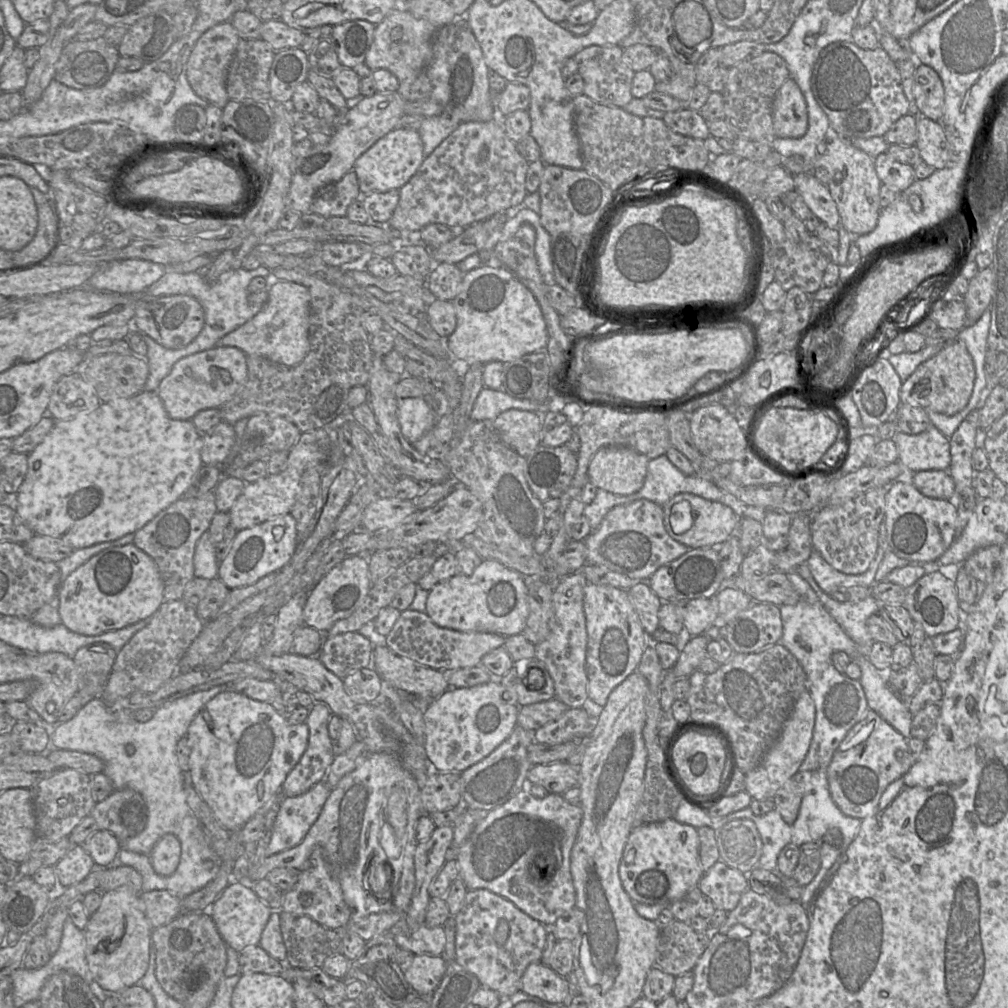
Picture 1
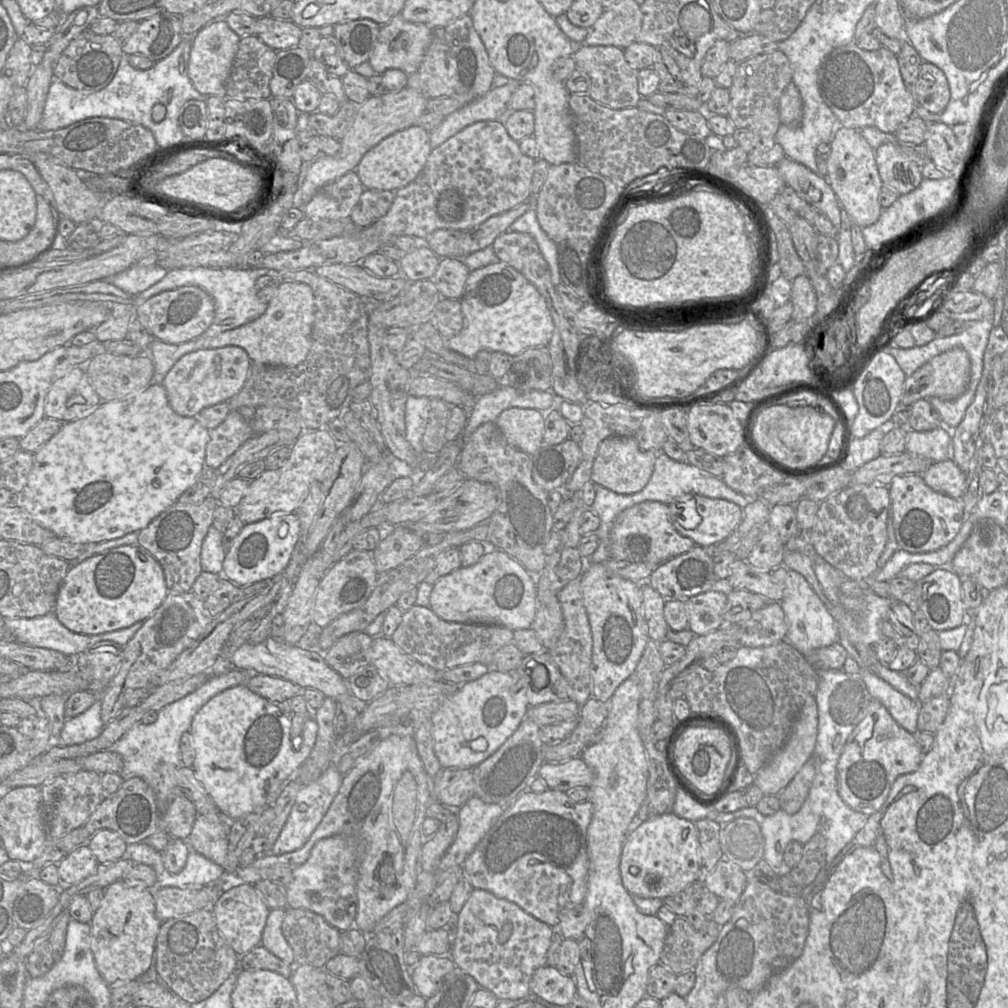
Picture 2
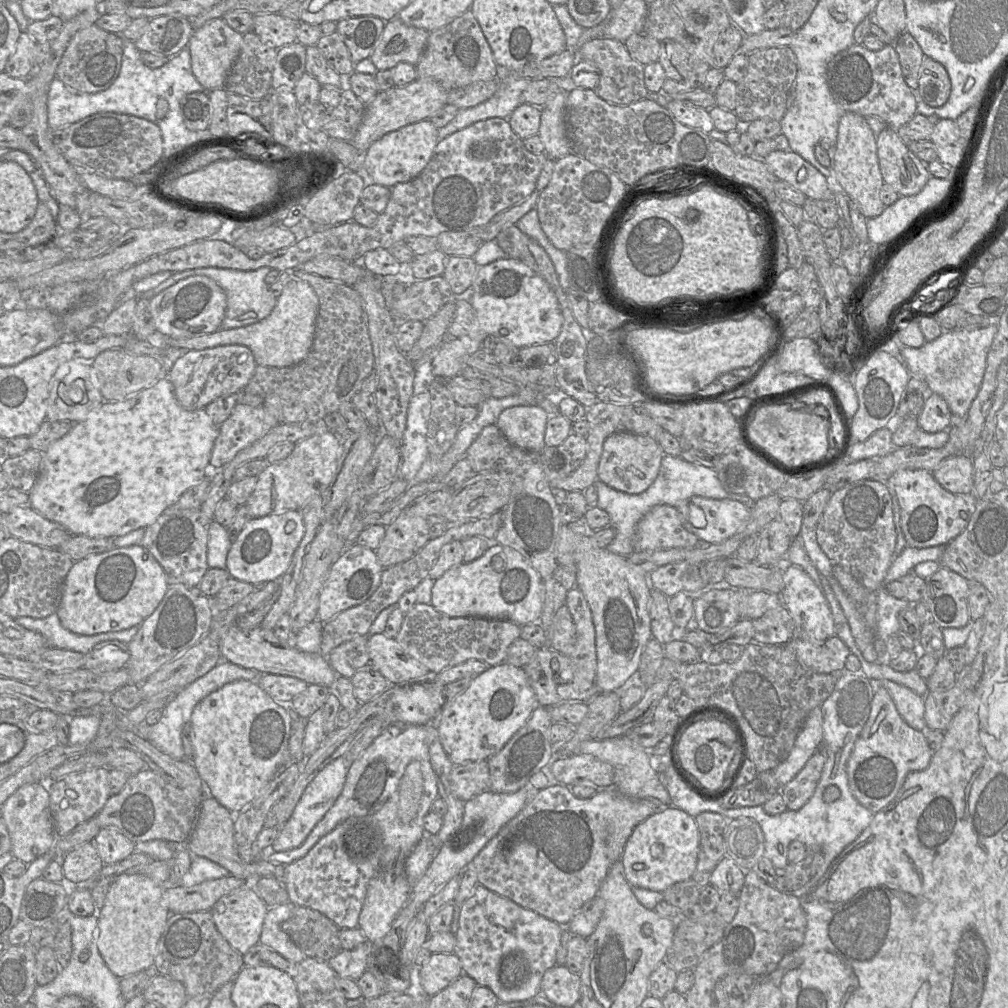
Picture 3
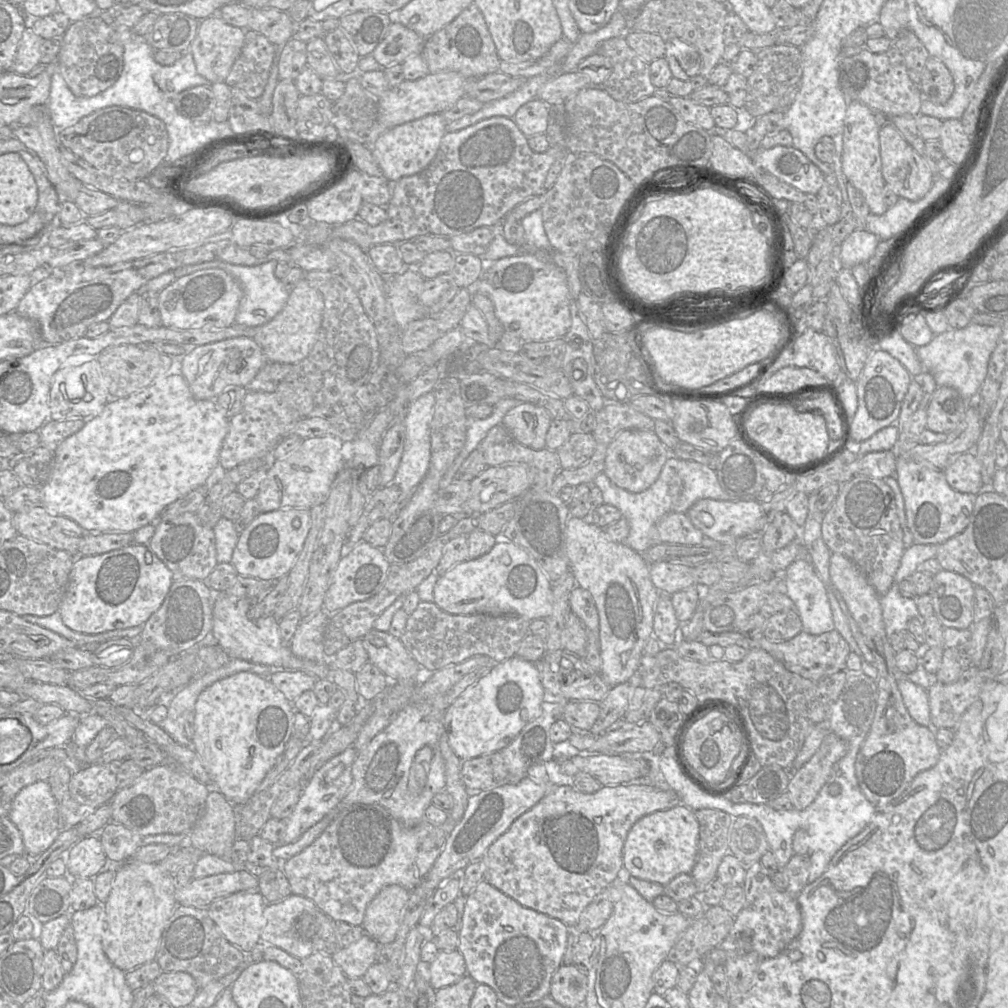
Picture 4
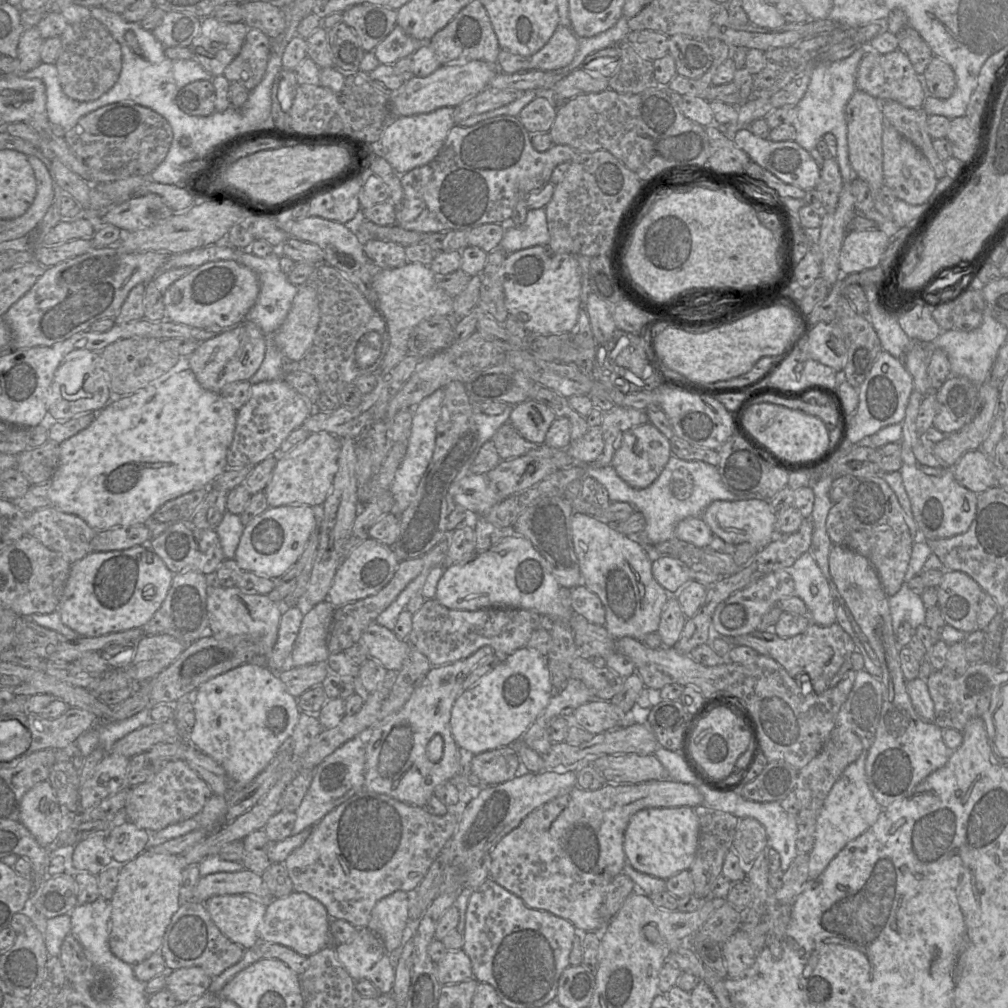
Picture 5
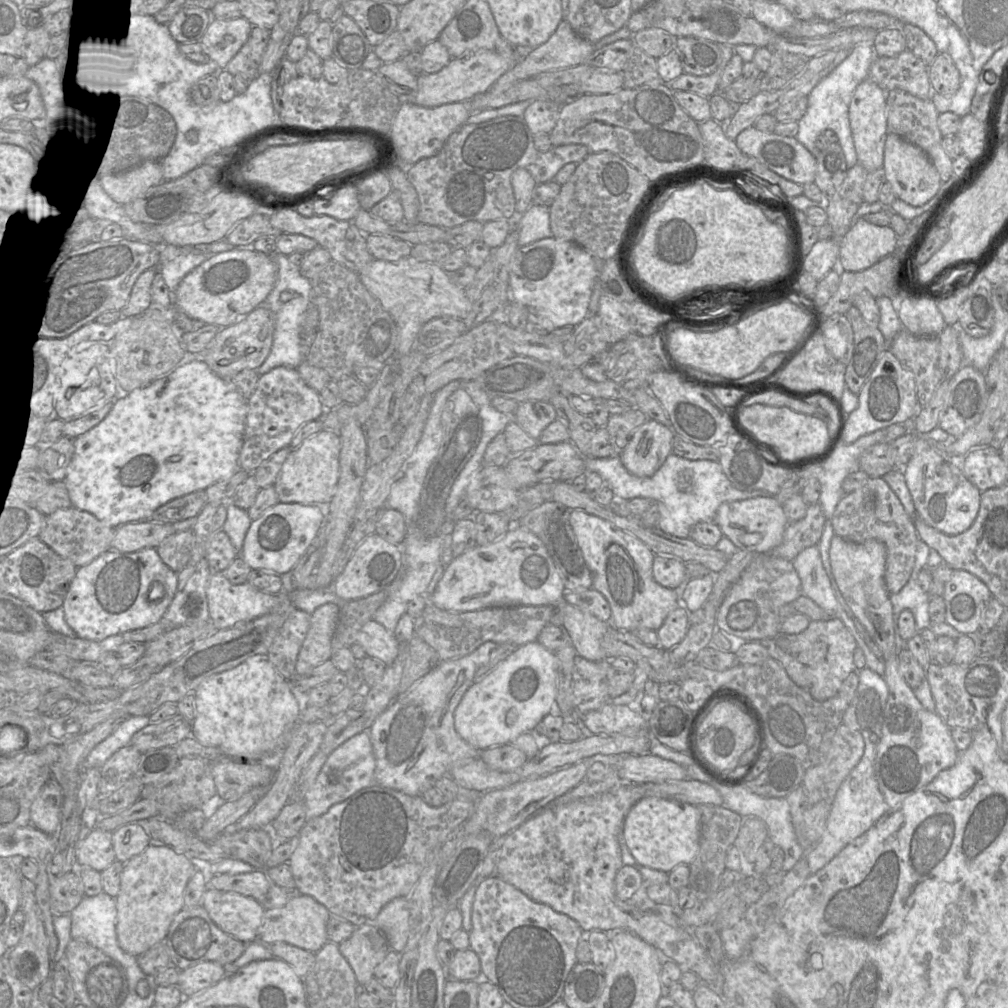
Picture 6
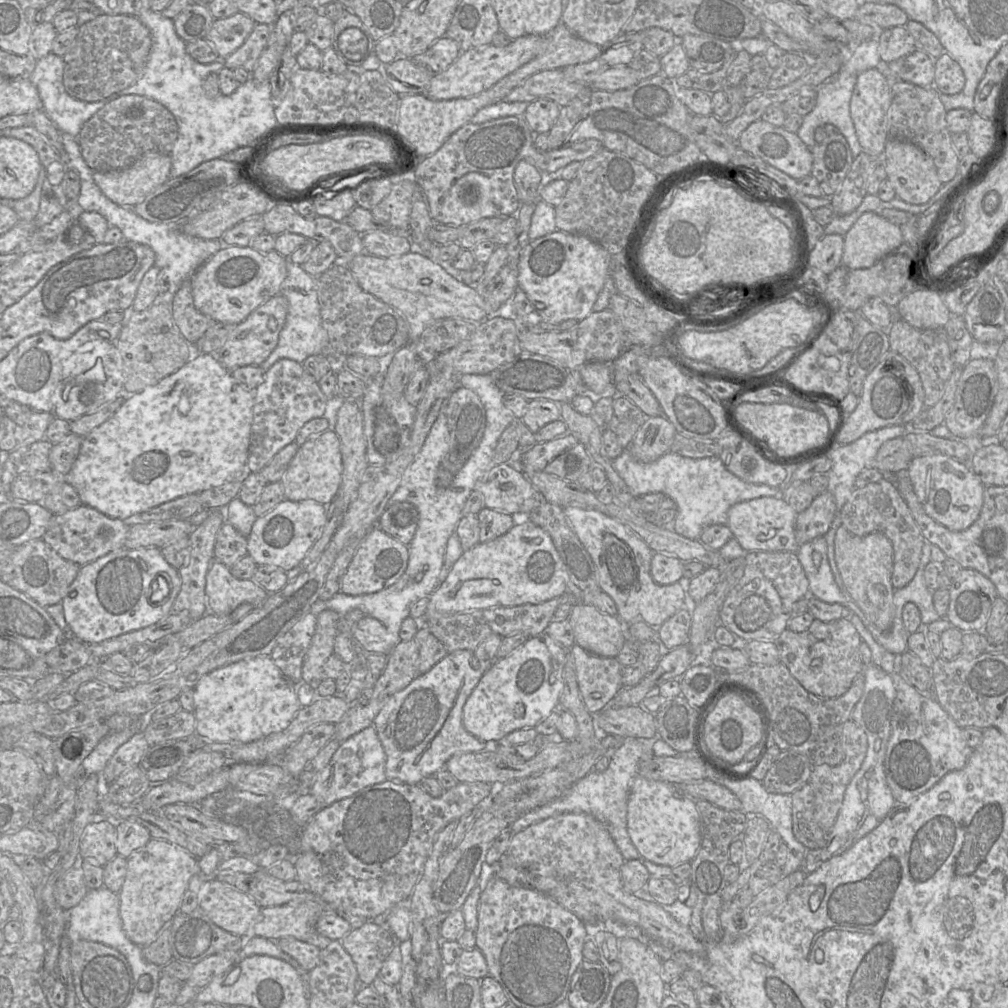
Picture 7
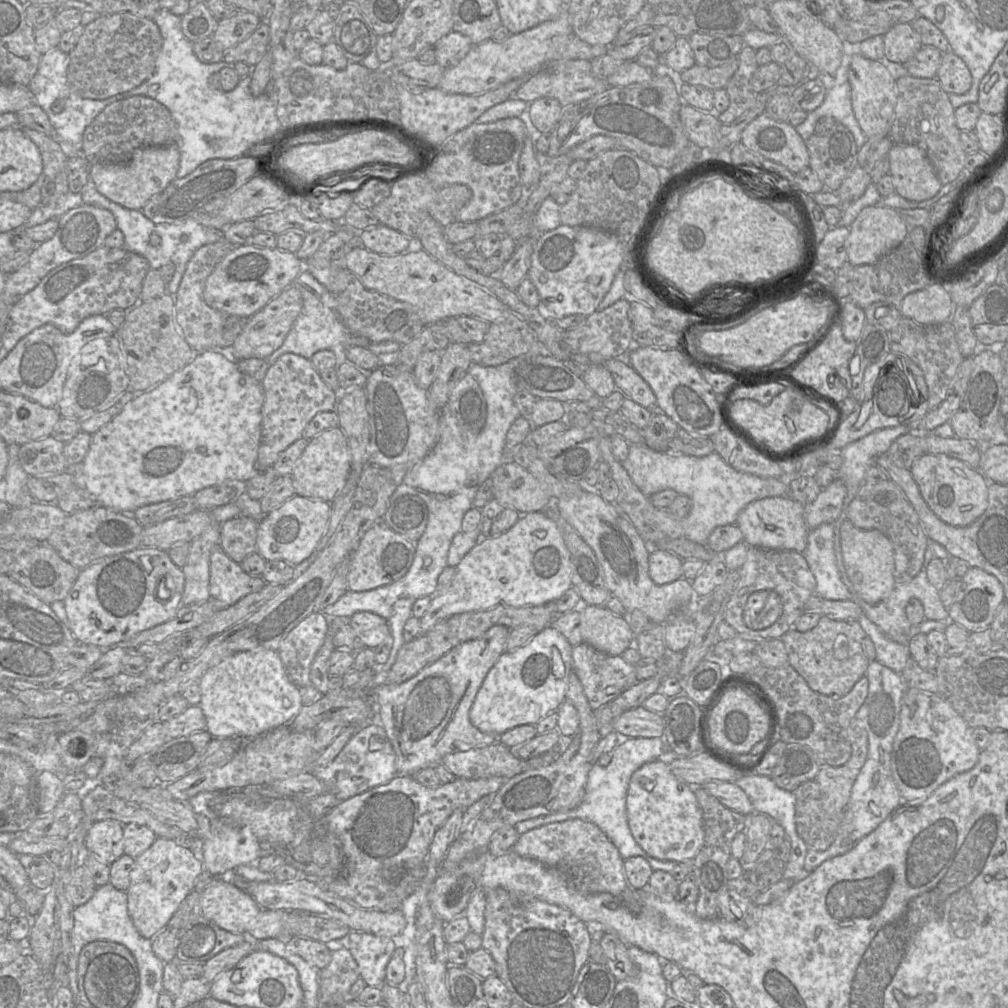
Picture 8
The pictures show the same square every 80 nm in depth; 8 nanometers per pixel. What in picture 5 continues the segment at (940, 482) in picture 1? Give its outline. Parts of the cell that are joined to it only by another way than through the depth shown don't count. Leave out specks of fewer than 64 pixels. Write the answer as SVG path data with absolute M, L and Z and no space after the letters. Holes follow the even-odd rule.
M976 449L966 452L949 468L959 484L979 494L997 485L998 467L996 461L990 459L981 449Z

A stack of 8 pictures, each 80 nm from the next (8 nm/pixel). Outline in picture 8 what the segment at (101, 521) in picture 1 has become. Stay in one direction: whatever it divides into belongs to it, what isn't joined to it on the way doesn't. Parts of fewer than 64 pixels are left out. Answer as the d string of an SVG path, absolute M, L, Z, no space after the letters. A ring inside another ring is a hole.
M214 350L201 351L183 369L169 376L154 389L133 392L136 395L134 399L128 402L110 422L92 434L89 451L81 464L78 467L69 467L65 471L75 475L77 478L76 487L83 487L92 493L98 505L133 515L134 510L144 505L191 496L205 487L221 485L224 482L247 482L254 476L261 439L264 391L261 382L239 370L237 362L228 360L224 355Z

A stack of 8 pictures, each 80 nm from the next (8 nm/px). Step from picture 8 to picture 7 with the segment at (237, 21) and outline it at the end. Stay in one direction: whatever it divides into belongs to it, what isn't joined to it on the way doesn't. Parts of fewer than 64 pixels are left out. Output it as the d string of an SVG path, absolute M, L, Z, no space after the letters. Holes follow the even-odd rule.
M239 11L225 19L214 19L205 38L223 60L243 45L255 25L249 16Z

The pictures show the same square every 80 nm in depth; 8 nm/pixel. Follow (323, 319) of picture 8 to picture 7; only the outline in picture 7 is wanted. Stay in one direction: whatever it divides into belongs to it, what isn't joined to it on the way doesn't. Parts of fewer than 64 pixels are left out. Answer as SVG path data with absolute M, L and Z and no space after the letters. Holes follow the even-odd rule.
M287 259L287 277L280 287L280 294L288 299L286 322L279 334L278 344L268 358L260 365L266 372L280 359L291 359L302 364L308 357L321 354L328 342L328 334L322 324L318 302L316 278L309 275L297 264Z

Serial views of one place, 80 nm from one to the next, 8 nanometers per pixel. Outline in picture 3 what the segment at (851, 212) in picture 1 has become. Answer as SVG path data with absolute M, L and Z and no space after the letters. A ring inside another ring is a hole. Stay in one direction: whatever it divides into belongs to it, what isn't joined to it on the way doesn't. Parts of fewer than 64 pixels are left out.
M844 112L840 119L836 151L831 162L831 181L838 190L859 205L859 210L867 219L881 215L886 208L881 200L884 181L879 167L876 140L877 136L865 117Z

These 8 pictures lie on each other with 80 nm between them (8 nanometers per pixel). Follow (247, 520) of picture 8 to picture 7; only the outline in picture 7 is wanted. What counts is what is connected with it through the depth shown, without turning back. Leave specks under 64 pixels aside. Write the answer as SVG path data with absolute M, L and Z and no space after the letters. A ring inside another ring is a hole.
M225 522L216 535L214 559L230 568L248 554L247 544L247 537L243 536L230 523Z

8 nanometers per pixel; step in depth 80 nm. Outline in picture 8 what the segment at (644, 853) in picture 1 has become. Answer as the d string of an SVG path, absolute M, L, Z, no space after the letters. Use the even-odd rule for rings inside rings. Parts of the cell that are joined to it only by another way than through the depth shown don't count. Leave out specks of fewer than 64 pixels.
M657 759L632 774L626 807L632 836L648 855L677 863L695 858L704 842L702 809L693 788L679 781L668 763Z

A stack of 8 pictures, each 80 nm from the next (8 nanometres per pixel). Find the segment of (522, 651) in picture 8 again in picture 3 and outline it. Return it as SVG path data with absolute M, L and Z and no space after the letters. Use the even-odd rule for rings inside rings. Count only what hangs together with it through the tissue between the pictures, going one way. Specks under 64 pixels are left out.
M503 662L476 676L468 688L446 704L431 723L436 728L441 745L452 764L460 765L487 760L499 752L538 706L536 695L523 668Z

